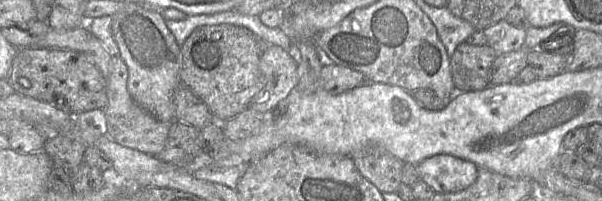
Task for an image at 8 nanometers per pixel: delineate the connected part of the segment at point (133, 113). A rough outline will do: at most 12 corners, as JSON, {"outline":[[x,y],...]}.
{"outline":[[111,56],[104,108],[114,142],[157,156],[171,123],[139,106]]}

